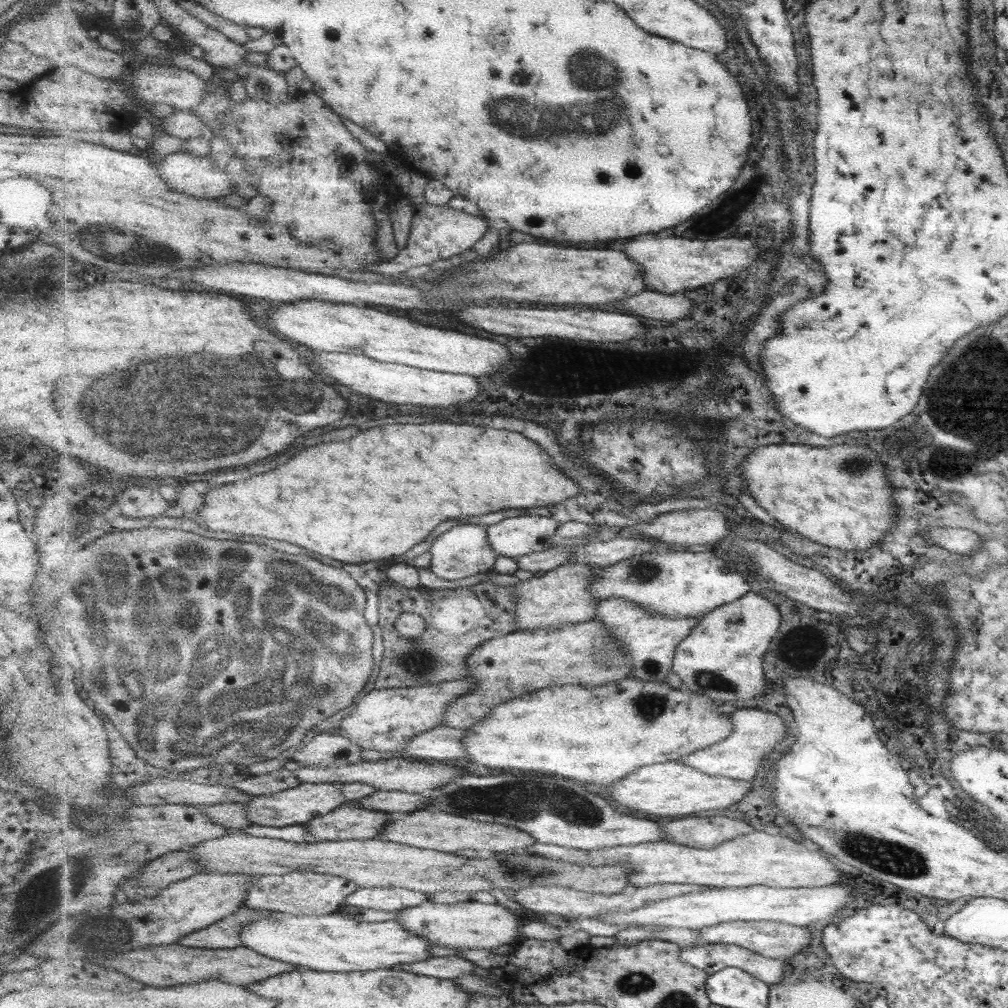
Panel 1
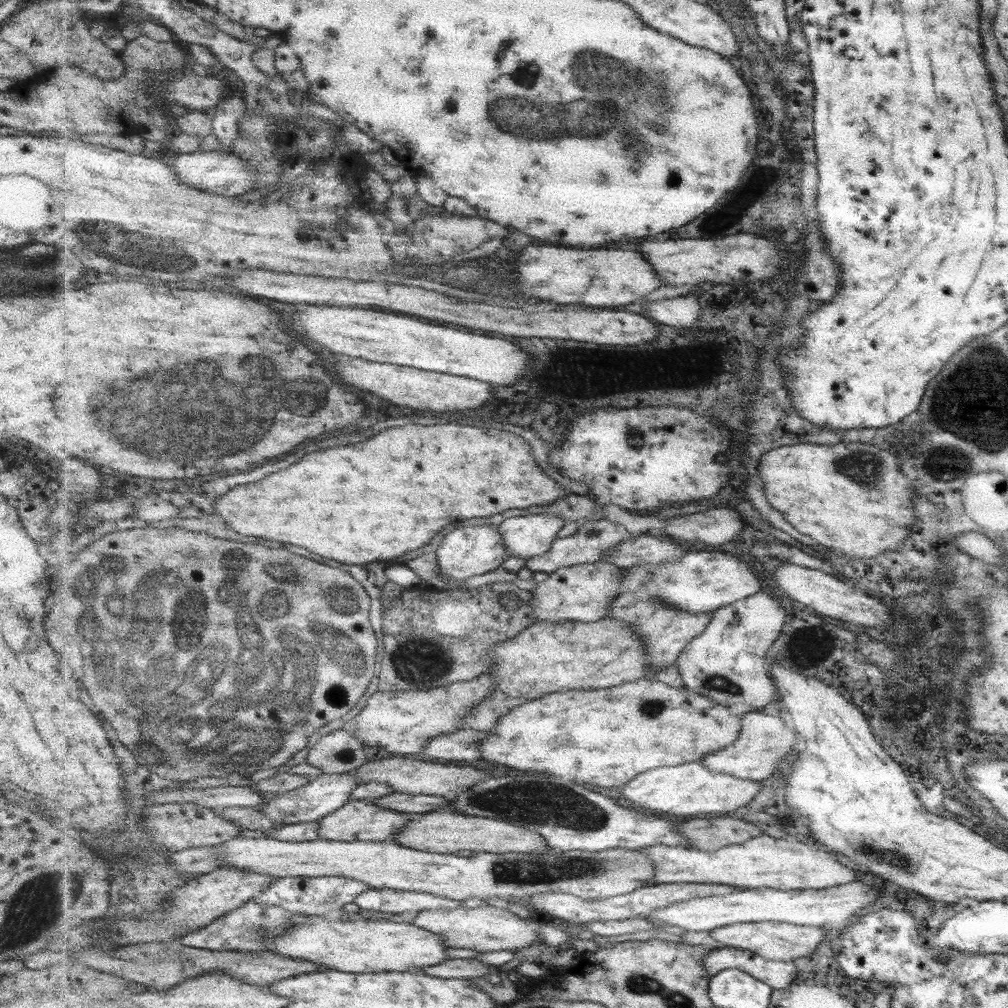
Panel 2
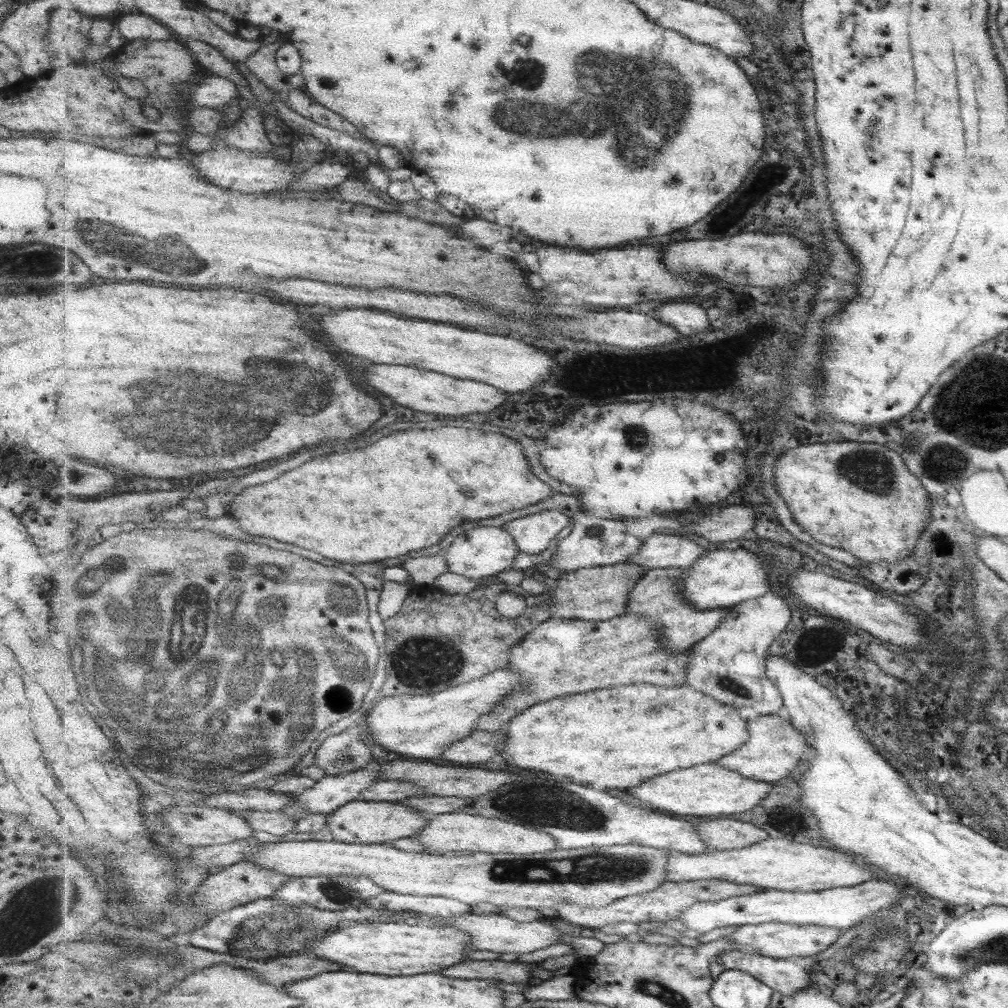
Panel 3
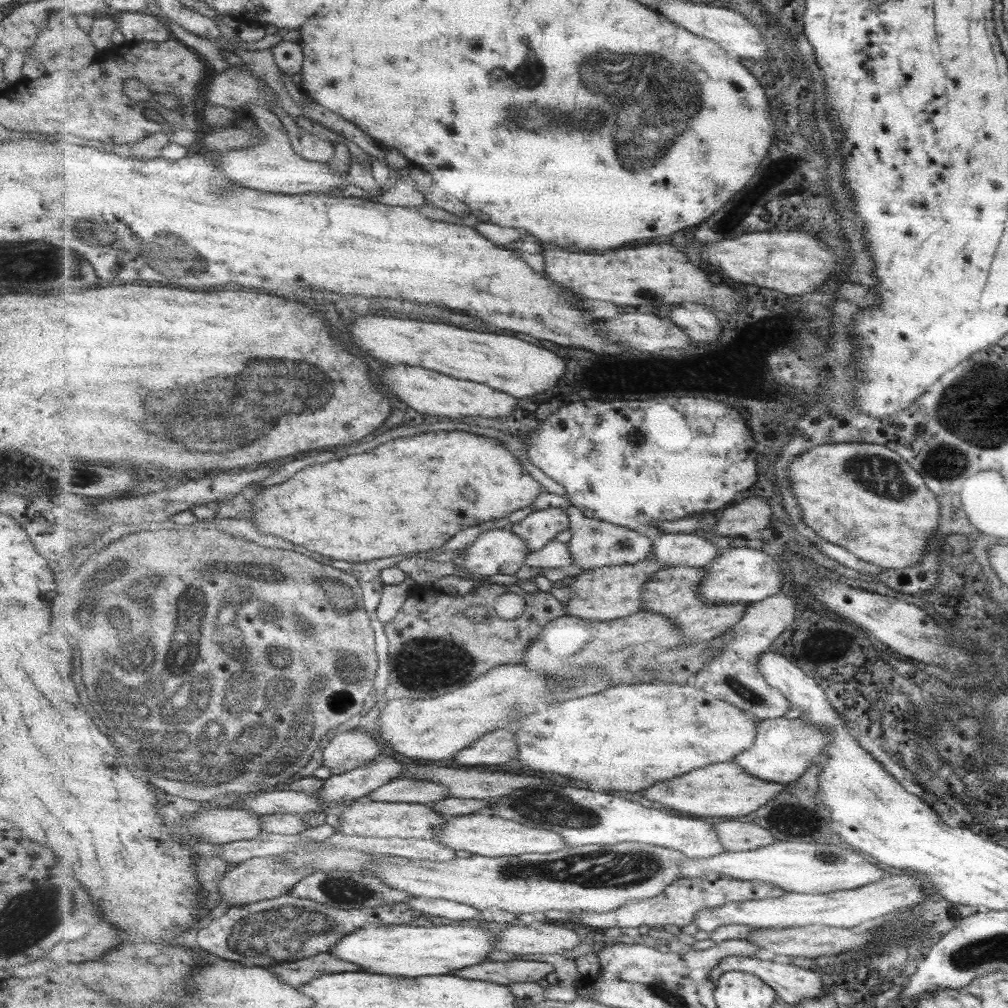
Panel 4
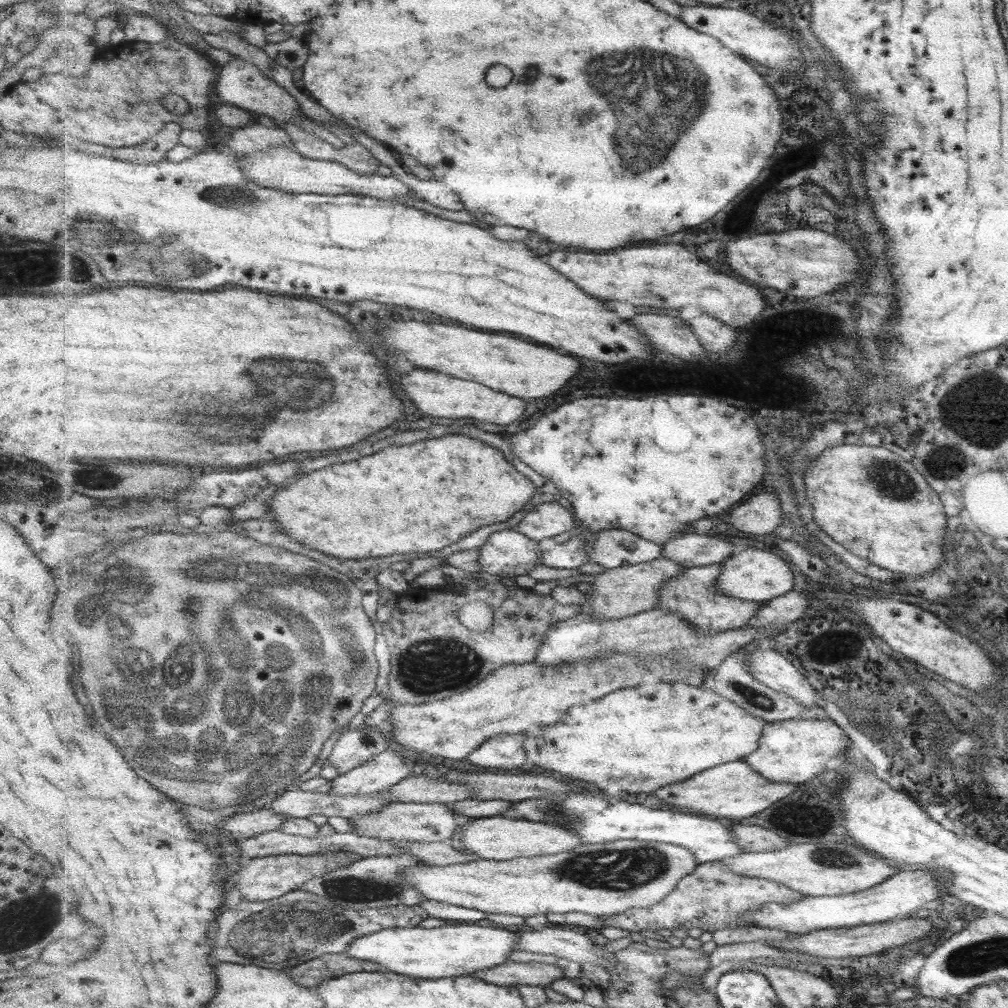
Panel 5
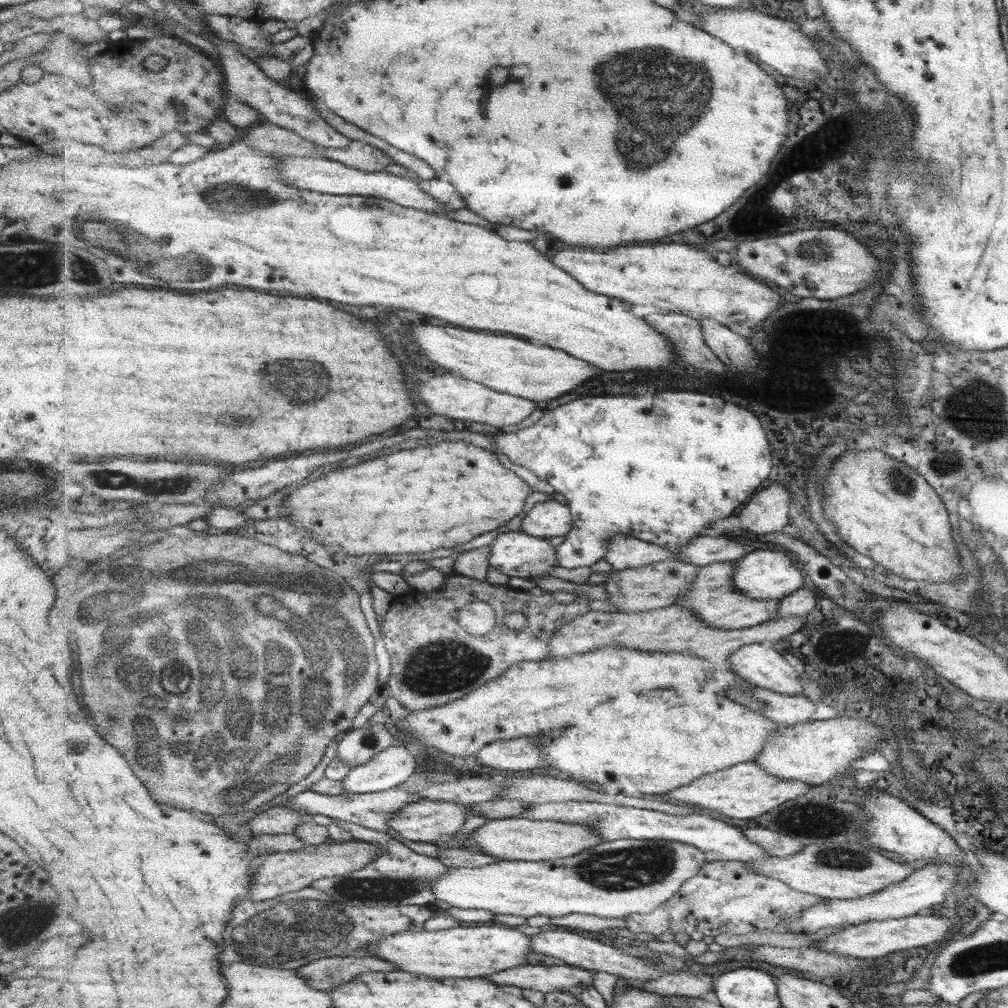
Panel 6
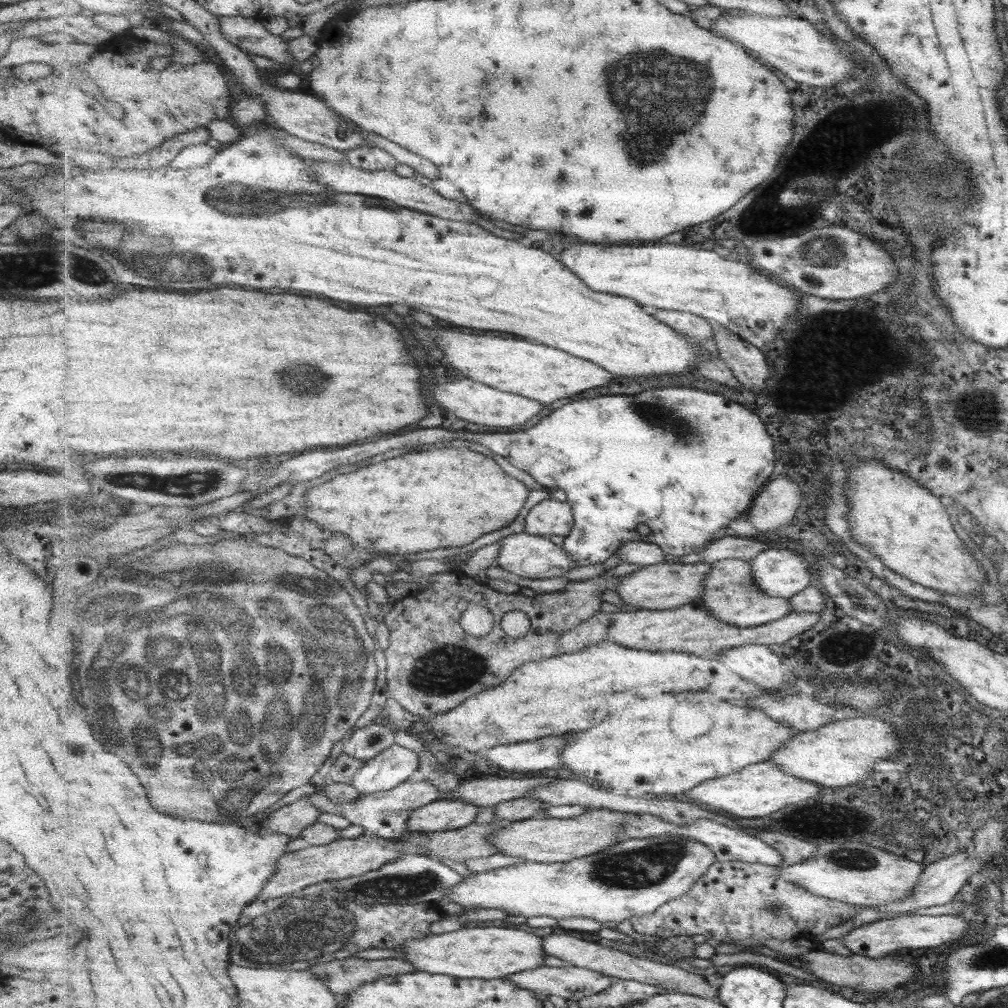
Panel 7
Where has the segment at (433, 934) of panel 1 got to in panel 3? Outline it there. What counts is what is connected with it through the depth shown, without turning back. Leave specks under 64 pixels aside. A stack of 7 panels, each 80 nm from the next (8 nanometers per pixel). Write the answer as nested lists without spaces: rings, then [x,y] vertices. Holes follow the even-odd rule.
[[[491,910],[472,911],[467,916],[454,916],[453,918],[431,916],[431,921],[434,923],[433,926],[455,928],[455,930],[467,932],[471,936],[471,943],[469,943],[471,950],[490,950],[498,953],[529,954],[529,952],[561,943],[561,935],[563,935],[559,928],[555,928],[553,921],[540,919],[534,922],[517,922],[503,914],[491,913]]]

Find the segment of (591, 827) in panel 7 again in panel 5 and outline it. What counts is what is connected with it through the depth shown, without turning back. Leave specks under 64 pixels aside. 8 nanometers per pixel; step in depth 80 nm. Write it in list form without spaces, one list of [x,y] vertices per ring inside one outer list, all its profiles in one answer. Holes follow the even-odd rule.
[[[501,815],[477,818],[470,824],[461,823],[459,833],[463,846],[469,852],[475,853],[480,858],[497,861],[511,860],[522,856],[543,856],[571,852],[584,843],[584,840],[575,832],[563,830],[561,826],[505,818]]]

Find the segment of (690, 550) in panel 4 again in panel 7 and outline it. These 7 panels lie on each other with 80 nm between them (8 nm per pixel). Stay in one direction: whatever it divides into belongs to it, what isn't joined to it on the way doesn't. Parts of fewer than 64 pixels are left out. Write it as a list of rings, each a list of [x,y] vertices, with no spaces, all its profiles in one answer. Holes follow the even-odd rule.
[[[724,536],[712,540],[703,547],[703,550],[698,550],[697,554],[701,557],[701,561],[711,564],[728,558],[750,561],[769,549],[769,545],[771,542],[758,542],[750,540],[749,537]]]

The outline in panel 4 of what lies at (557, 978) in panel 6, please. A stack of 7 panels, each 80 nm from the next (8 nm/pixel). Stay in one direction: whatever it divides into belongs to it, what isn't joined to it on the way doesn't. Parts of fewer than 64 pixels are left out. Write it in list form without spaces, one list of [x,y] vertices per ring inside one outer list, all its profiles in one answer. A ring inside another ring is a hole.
[[[529,960],[489,961],[462,968],[455,975],[468,979],[496,982],[505,986],[515,982],[545,980],[556,968],[549,962]]]

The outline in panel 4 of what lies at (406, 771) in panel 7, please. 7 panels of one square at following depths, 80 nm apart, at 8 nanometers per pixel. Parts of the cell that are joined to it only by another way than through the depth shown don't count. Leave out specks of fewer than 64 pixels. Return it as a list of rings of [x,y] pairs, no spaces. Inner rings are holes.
[[[379,754],[375,761],[346,774],[332,775],[325,785],[315,792],[320,799],[329,802],[341,802],[366,798],[387,783],[395,781],[403,773],[403,764],[387,754]]]

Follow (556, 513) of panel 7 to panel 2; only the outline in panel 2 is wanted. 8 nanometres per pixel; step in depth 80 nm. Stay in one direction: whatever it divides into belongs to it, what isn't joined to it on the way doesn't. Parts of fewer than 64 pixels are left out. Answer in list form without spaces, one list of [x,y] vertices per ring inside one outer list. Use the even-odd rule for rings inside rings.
[[[520,513],[504,520],[497,528],[504,538],[505,549],[527,560],[550,551],[566,523],[559,515]]]

